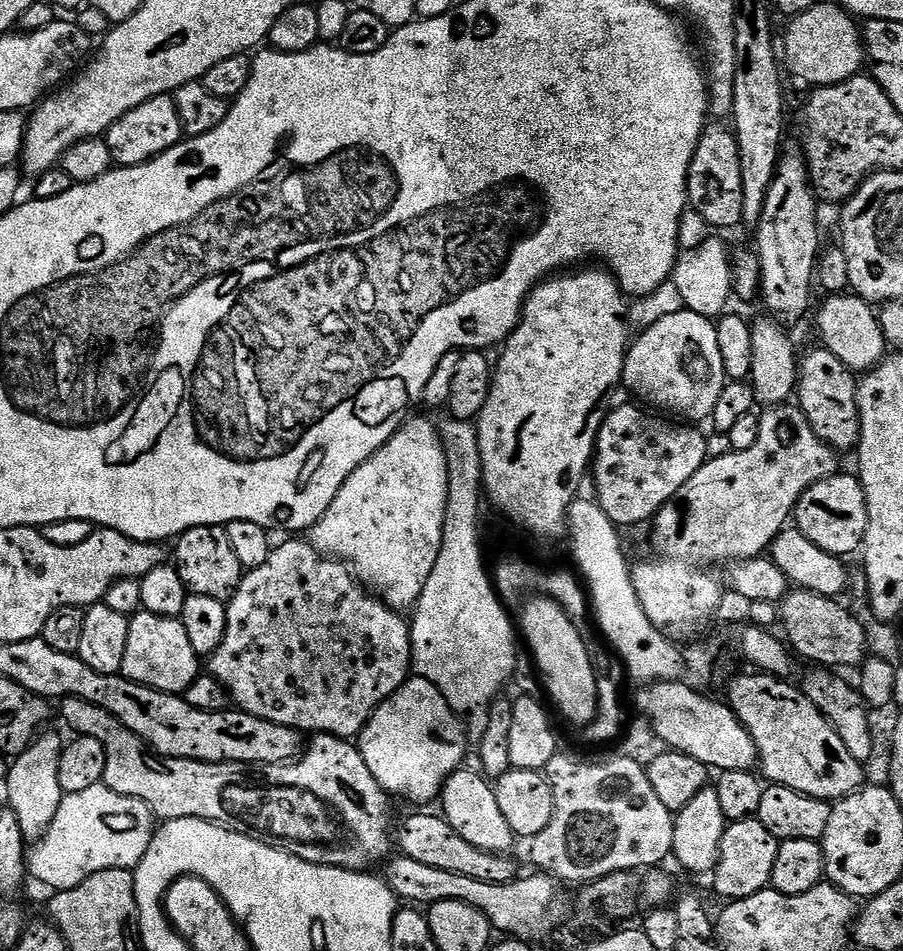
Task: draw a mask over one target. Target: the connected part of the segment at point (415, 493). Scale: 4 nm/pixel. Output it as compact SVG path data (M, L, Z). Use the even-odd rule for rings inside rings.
M420 416L414 417L413 420L405 419L400 427L396 429L396 433L376 453L370 458L366 458L366 462L362 462L362 466L358 466L358 470L354 470L354 474L350 474L350 478L346 478L346 482L342 486L342 490L338 490L334 502L330 502L330 510L326 510L326 514L322 514L319 522L310 529L310 543L312 548L316 552L319 552L320 555L335 558L341 562L347 562L350 565L351 571L369 589L372 589L381 597L405 596L408 602L412 602L422 594L422 590L434 570L434 562L438 558L440 547L444 541L444 519L446 518L447 505L448 459L444 453L444 443L440 441L440 433L437 425L435 423L432 425L430 421L423 420Z

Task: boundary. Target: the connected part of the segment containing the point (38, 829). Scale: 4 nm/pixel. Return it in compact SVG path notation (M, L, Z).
M47 732L37 735L26 751L11 761L12 769L8 772L7 807L16 816L18 826L28 842L39 840L47 832L50 822L58 814L62 799L57 768L62 739L56 732Z

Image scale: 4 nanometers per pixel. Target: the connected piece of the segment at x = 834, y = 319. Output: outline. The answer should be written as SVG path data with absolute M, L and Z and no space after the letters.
M832 294L827 299L816 316L816 324L820 327L819 343L853 373L867 373L886 355L886 341L873 305L855 294Z

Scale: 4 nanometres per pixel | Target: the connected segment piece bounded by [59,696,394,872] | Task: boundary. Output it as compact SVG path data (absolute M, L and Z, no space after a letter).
M73 696L61 699L59 704L61 718L73 728L73 733L76 736L89 736L97 740L104 747L105 766L102 783L110 790L114 790L114 794L133 796L141 800L152 811L153 817L157 821L167 822L170 820L181 820L182 818L209 820L212 824L220 824L223 828L228 828L232 832L242 834L246 838L254 838L271 848L289 852L291 856L297 856L311 864L321 864L322 866L330 866L331 868L348 868L352 872L375 869L372 868L375 864L377 866L383 865L393 851L394 840L390 835L390 824L388 828L388 803L390 803L390 797L382 786L378 786L378 782L372 777L370 770L366 770L366 762L360 757L359 747L347 739L339 736L313 735L309 739L312 740L309 744L307 741L306 751L303 755L291 762L285 762L283 764L207 764L201 760L169 760L167 758L161 758L149 751L139 736L135 736L129 728L122 727L109 712L102 710L102 706L94 706L90 702L79 700Z

